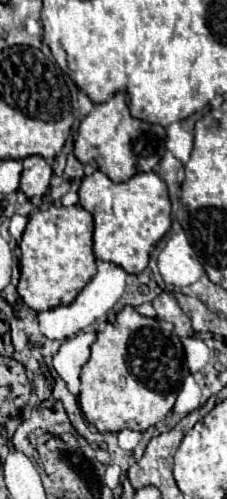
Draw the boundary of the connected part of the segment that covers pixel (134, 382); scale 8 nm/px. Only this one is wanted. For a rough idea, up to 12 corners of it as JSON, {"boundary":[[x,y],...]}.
{"boundary":[[124,306],[98,330],[78,404],[100,432],[162,422],[184,348]]}

